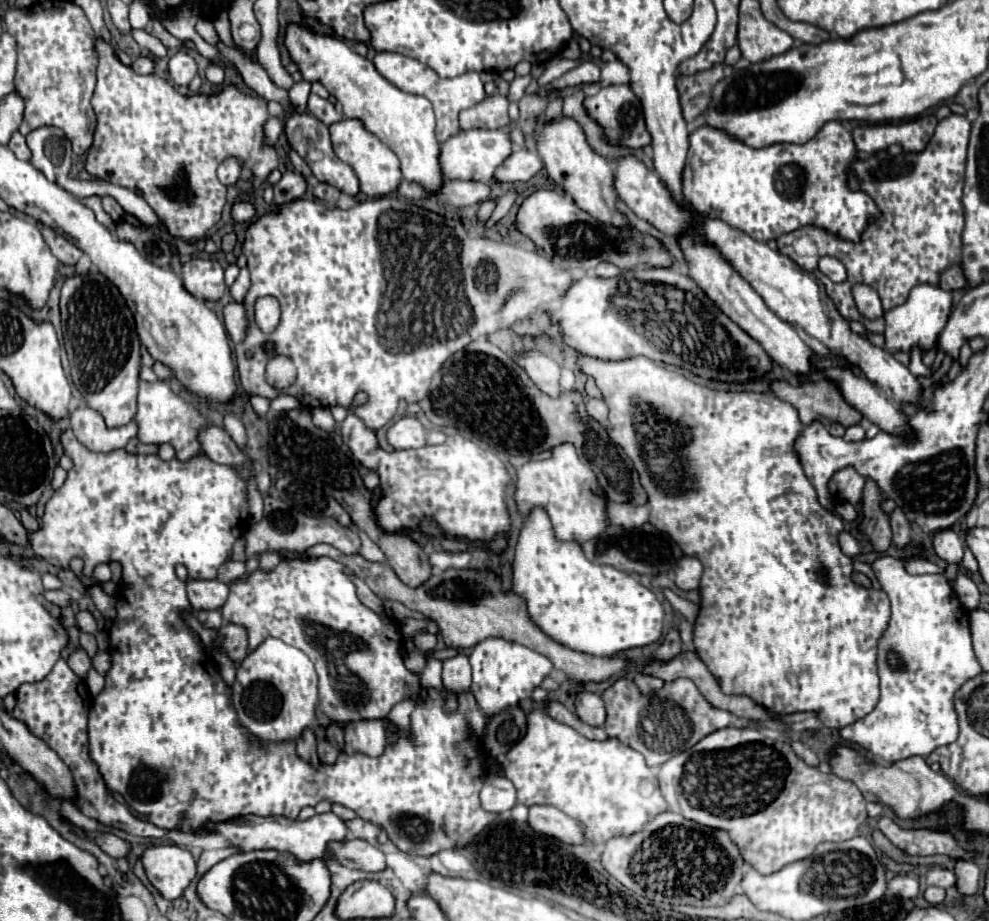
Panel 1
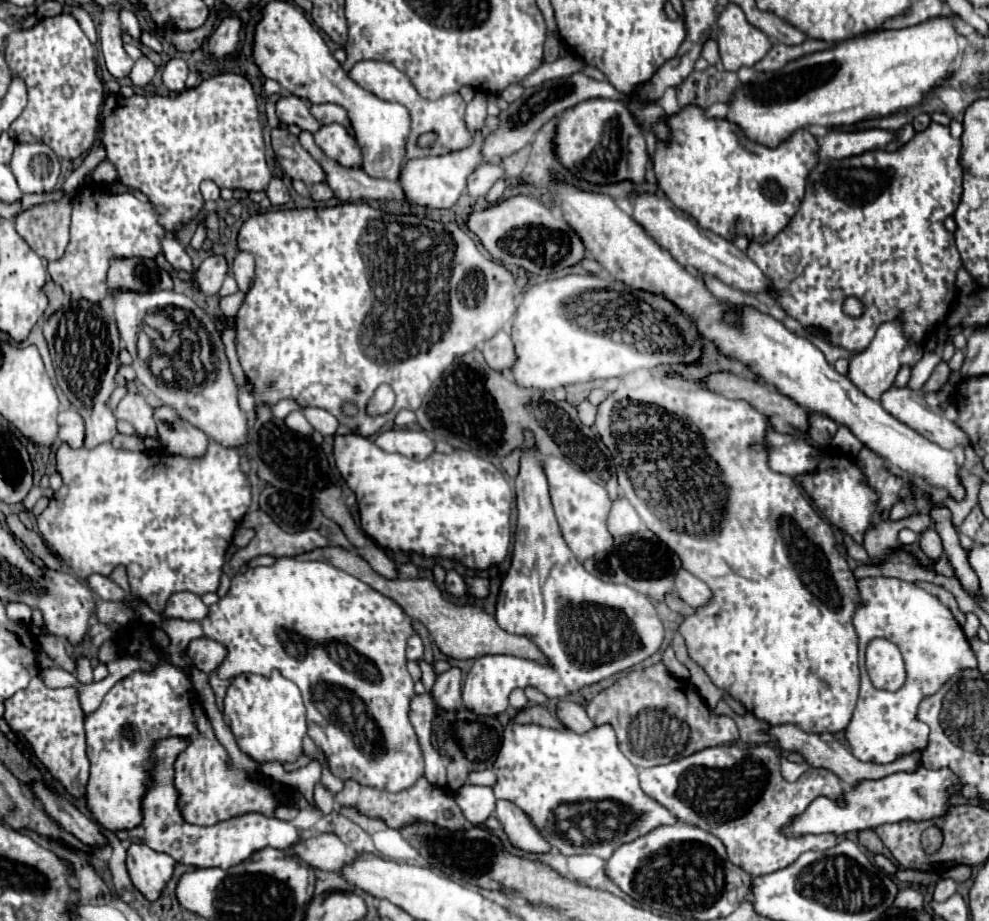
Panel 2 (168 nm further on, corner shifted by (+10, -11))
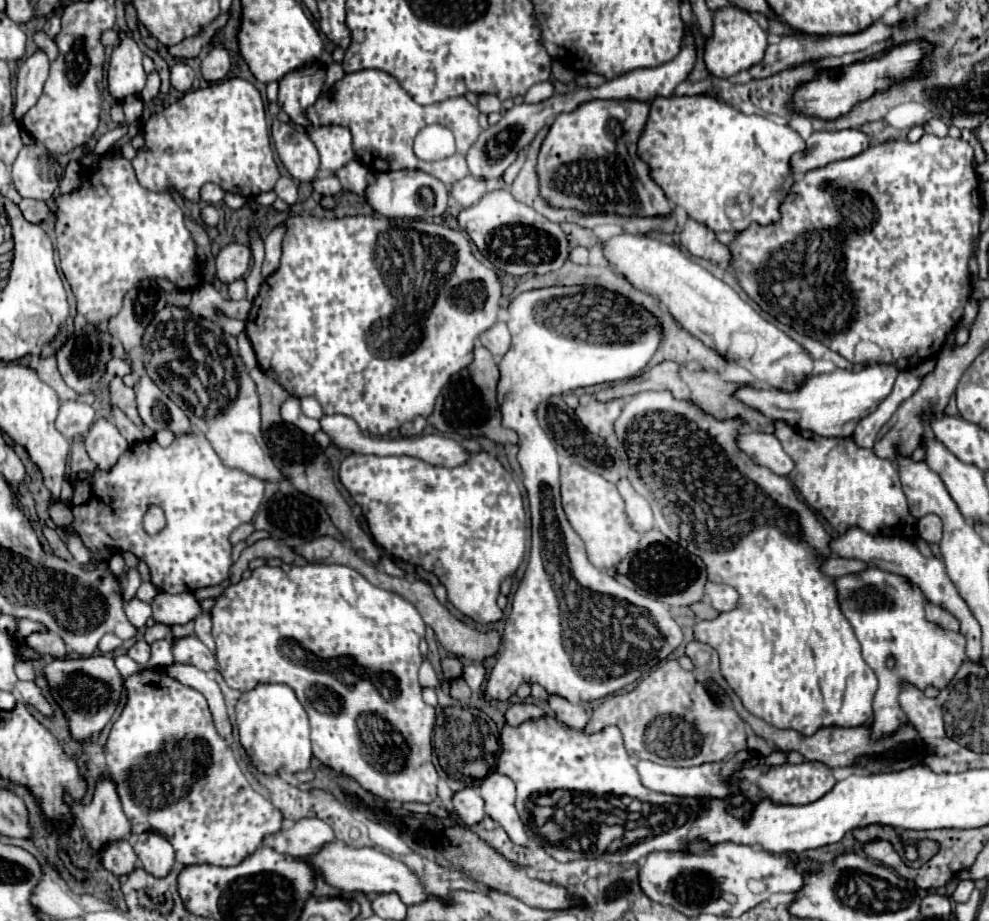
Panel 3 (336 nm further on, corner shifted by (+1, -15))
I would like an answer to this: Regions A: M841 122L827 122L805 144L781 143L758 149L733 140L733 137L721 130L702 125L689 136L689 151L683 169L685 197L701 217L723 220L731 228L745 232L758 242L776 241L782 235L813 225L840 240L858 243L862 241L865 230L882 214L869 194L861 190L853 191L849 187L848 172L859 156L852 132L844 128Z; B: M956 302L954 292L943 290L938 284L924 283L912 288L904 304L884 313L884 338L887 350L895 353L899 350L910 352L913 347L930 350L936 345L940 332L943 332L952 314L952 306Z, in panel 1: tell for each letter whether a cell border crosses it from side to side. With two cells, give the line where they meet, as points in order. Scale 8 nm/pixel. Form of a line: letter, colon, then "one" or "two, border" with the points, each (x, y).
A: one
B: one

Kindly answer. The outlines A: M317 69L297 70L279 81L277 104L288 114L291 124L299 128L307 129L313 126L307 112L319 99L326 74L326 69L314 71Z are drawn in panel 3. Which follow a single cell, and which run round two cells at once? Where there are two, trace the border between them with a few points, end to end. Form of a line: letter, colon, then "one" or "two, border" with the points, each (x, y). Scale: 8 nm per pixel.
A: one

